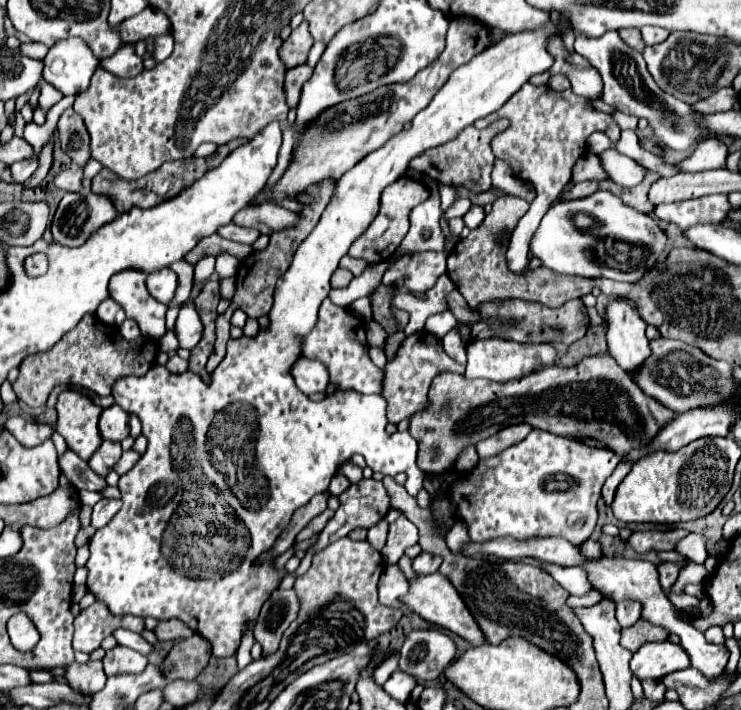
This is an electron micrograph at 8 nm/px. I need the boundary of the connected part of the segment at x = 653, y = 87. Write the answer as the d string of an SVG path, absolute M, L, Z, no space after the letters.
M607 31L603 37L597 37L597 39L583 37L581 33L577 33L575 51L583 55L601 73L603 101L613 109L625 111L635 117L645 117L649 121L649 127L653 129L653 135L663 147L669 147L675 151L687 151L699 141L713 137L713 133L701 133L701 129L693 125L693 117L703 117L699 111L695 111L689 103L679 101L677 97L661 91L661 87L653 81L651 73L647 71L647 65L641 53L635 49L629 49L621 41L617 31Z

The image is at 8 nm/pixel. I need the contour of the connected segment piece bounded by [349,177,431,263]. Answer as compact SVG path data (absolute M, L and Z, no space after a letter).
M401 177L397 179L393 185L389 185L383 195L381 195L381 209L379 209L379 215L373 219L373 223L369 225L369 229L365 229L365 233L361 237L357 237L357 243L351 245L349 249L349 255L351 257L361 257L365 261L371 261L371 263L381 263L381 261L387 261L395 251L397 247L401 245L403 237L407 235L407 229L409 229L409 213L415 205L423 203L425 199L429 199L431 191L421 185L419 181L411 179L411 177Z

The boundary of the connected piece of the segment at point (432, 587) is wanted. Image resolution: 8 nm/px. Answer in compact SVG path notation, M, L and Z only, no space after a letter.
M433 573L433 575L427 575L427 577L419 575L415 581L409 581L409 583L411 583L411 589L403 597L403 601L407 603L409 609L419 613L423 619L427 619L427 621L431 621L431 623L435 623L435 625L439 625L439 627L463 637L463 639L467 639L473 647L479 647L479 645L485 643L485 635L481 633L481 627L477 625L475 617L469 613L467 605L461 601L461 595L457 593L457 589L453 589L451 581L445 575L441 575L441 573Z

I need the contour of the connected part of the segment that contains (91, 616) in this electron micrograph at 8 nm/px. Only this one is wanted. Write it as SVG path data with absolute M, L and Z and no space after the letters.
M93 603L89 609L83 609L75 617L73 649L83 651L83 653L91 653L97 647L101 647L101 641L119 627L135 631L135 633L143 633L145 621L141 617L133 617L133 615L113 617L105 605Z

